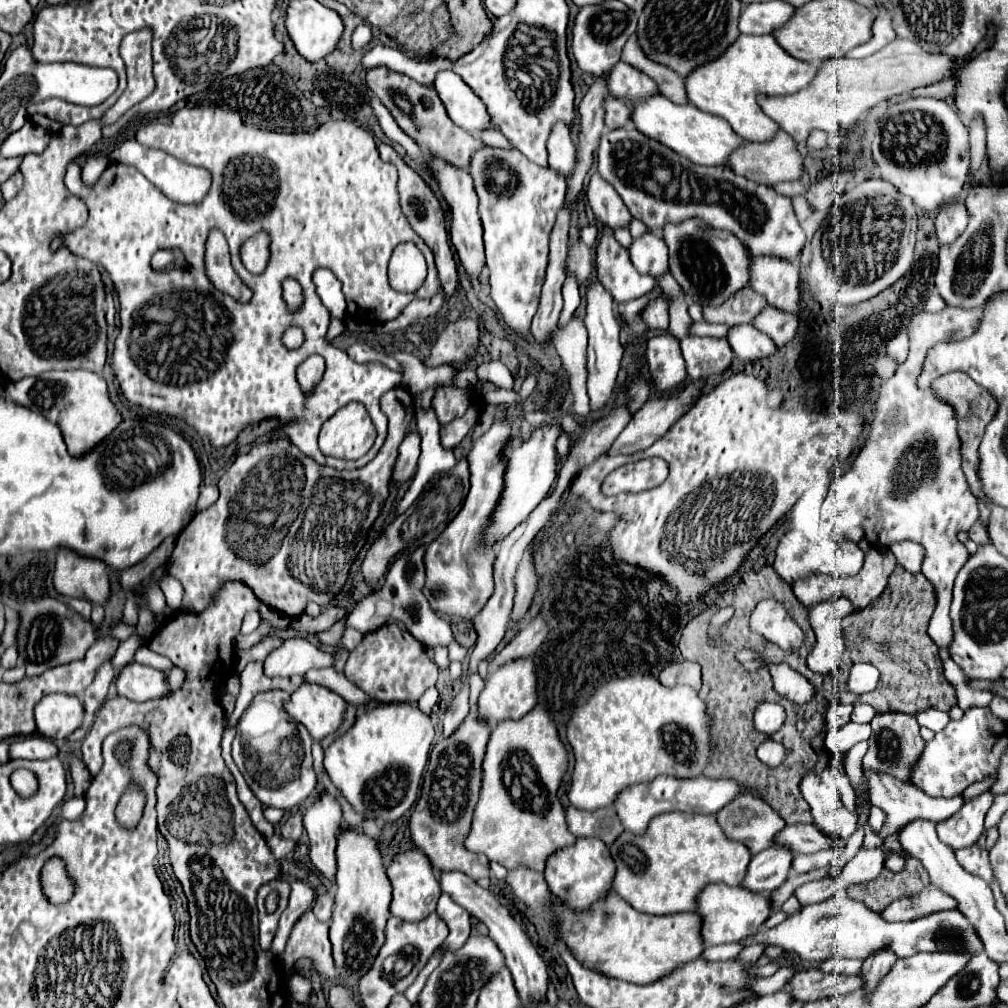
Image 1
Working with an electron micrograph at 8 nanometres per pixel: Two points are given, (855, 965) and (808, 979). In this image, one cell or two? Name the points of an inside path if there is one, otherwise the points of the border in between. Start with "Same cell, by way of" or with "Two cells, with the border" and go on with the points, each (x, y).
Two cells, with the border (817, 966), (823, 972), (826, 973), (841, 973), (844, 975), (855, 975), (858, 973), (861, 974)

